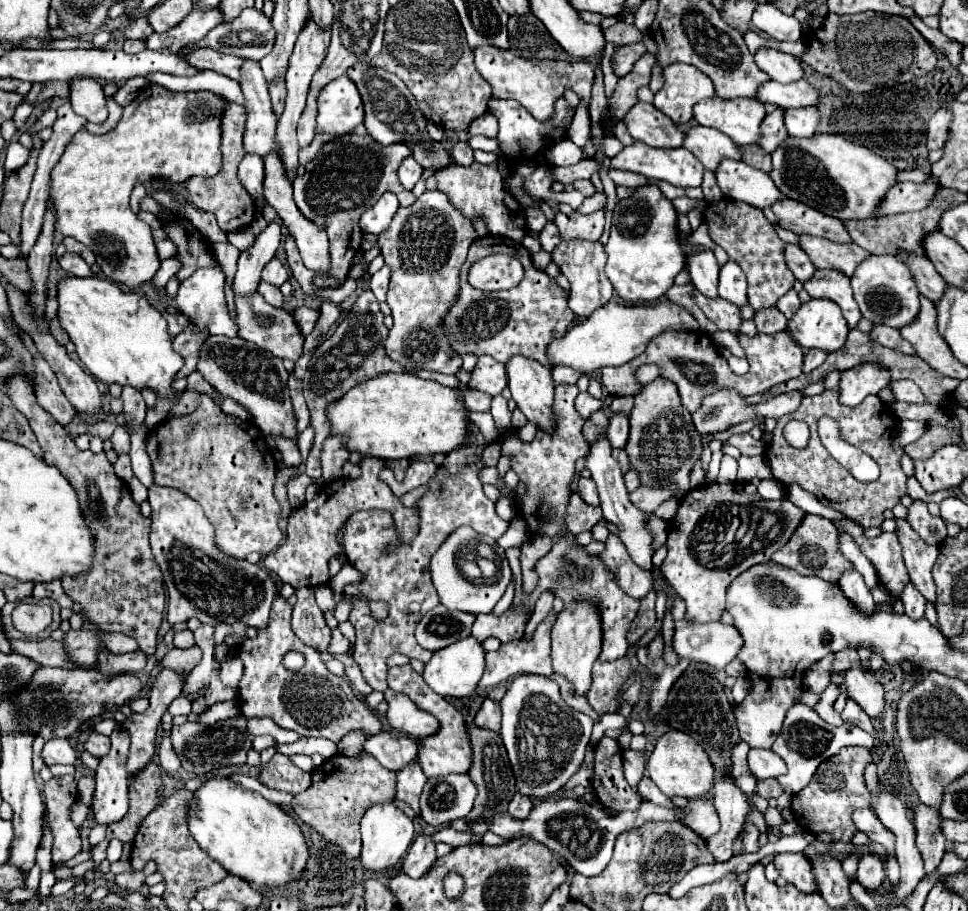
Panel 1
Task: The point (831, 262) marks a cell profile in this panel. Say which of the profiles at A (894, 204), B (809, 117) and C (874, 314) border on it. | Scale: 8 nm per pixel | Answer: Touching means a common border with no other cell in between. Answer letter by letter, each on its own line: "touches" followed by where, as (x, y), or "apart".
A: apart
B: apart
C: touches (857, 265)

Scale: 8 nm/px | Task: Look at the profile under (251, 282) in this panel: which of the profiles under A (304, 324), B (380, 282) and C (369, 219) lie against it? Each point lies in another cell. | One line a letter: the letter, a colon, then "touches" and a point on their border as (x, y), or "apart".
A: apart
B: apart
C: apart

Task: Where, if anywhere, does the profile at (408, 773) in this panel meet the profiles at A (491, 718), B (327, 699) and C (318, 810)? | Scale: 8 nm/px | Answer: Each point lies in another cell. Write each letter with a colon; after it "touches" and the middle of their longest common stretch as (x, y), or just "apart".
A: apart
B: apart
C: touches (396, 784)

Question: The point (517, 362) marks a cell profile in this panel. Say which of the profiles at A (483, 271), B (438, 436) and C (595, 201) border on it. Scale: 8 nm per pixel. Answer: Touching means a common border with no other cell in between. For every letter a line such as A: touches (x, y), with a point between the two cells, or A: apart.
A: apart
B: apart
C: apart

